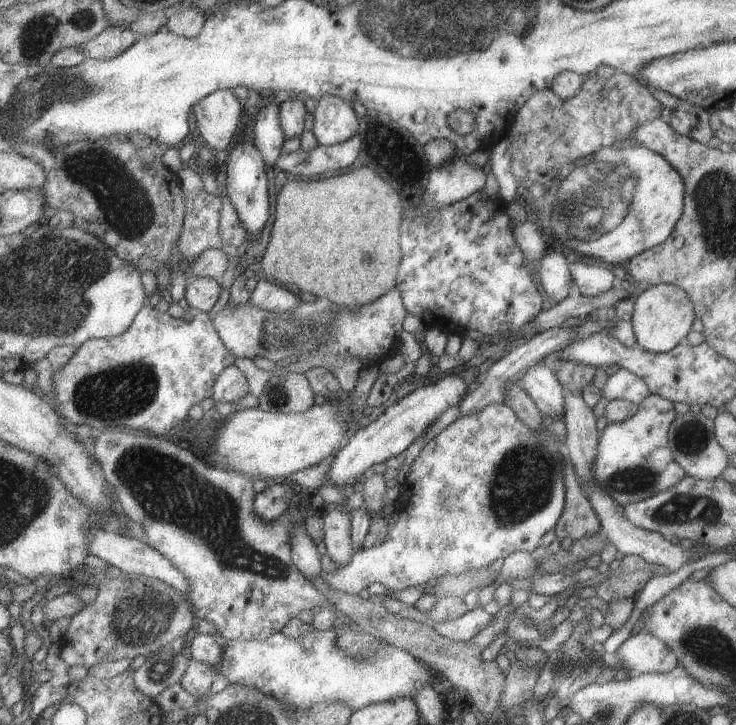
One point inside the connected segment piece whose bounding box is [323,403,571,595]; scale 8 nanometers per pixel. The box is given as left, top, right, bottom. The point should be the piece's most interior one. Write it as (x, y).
(488, 486)

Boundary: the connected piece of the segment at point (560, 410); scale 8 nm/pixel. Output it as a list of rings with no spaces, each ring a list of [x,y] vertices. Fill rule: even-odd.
[[[542,361],[526,374],[522,385],[536,400],[543,413],[552,418],[566,418],[566,388],[553,366]]]

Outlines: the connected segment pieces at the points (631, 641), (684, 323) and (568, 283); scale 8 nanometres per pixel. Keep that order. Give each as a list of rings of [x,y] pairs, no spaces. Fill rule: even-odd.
[[[644,630],[634,636],[630,635],[615,651],[622,667],[634,674],[669,673],[679,664],[668,644]]]
[[[664,283],[640,289],[631,323],[640,348],[648,352],[665,353],[682,343],[690,334],[695,317],[695,308],[688,292]]]
[[[550,253],[539,267],[535,267],[539,283],[557,303],[564,302],[572,294],[572,268],[563,253]]]

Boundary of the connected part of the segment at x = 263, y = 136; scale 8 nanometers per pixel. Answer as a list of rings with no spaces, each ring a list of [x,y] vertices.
[[[272,101],[257,112],[255,124],[256,144],[262,150],[268,165],[277,164],[279,158],[286,154],[285,144],[288,135],[281,120],[281,103]]]

